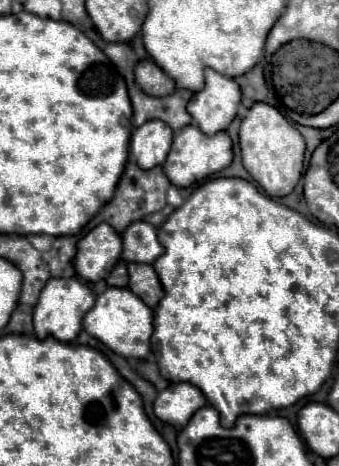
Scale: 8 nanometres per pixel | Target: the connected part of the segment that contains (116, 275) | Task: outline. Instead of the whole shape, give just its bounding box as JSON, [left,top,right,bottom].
[107,261,129,287]

